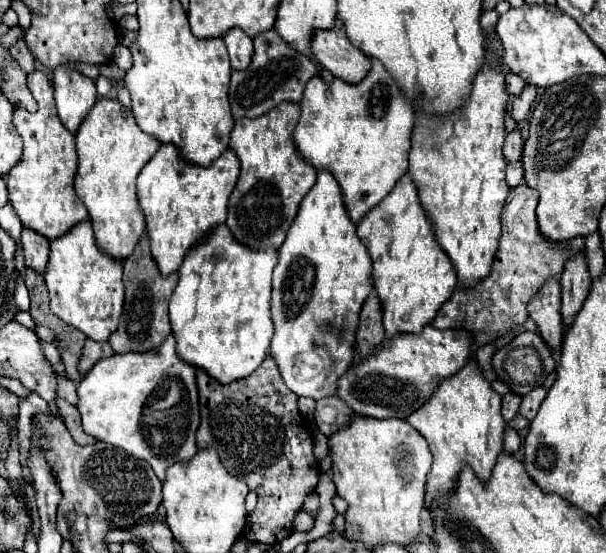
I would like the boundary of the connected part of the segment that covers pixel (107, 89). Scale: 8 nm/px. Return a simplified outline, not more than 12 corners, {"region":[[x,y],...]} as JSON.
{"region":[[106,76],[96,80],[100,98],[114,98],[112,80]]}

